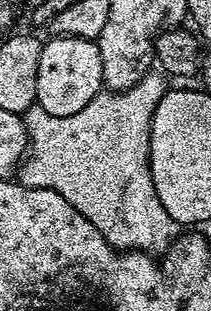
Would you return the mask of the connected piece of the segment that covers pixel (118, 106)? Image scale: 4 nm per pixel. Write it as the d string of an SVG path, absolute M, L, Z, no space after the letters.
M154 74L142 76L133 87L126 88L124 92L100 91L99 95L92 98L89 102L89 106L77 110L77 114L54 116L38 106L29 109L25 113L29 151L26 153L25 163L21 168L21 182L26 188L52 188L54 192L61 194L61 198L65 198L65 202L73 205L108 240L111 247L148 254L159 254L170 248L181 232L181 225L167 213L165 206L161 206L161 198L157 198L157 190L153 186L153 178L151 177L151 123L153 122L153 116L165 91L165 85L163 85L162 80L164 77L162 75L159 76L154 76Z

